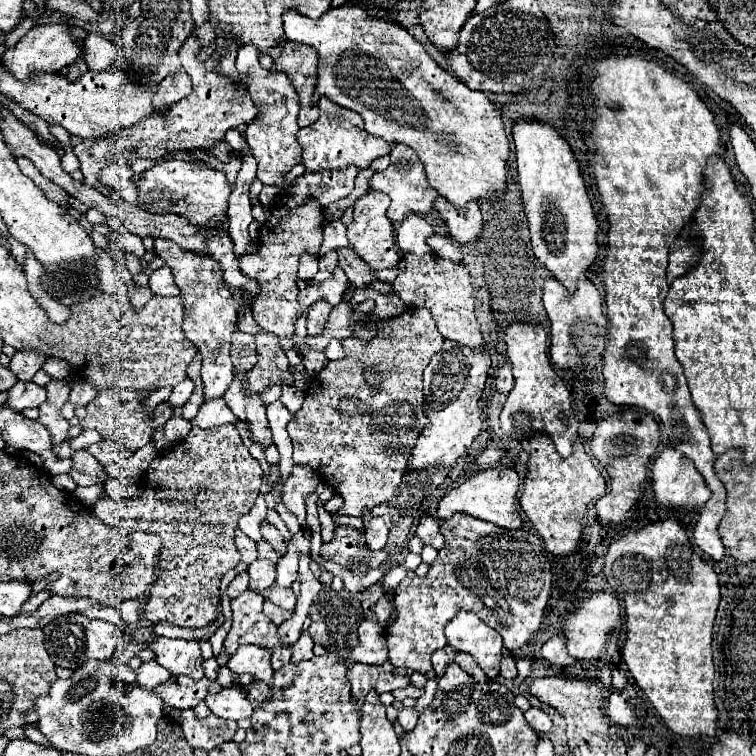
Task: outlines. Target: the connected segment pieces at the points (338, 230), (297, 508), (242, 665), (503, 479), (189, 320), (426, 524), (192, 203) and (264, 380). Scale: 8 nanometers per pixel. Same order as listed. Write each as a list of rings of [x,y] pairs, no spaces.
[[[341,220],[327,222],[327,226],[325,226],[325,240],[321,244],[319,256],[323,256],[329,250],[337,250],[337,248],[345,248],[345,246],[349,246],[347,234],[345,234],[345,224]]]
[[[295,466],[289,480],[283,486],[283,504],[285,508],[297,516],[299,524],[306,527],[306,497],[316,490],[320,480],[319,474],[307,466]]]
[[[243,646],[229,658],[227,668],[235,674],[251,674],[255,680],[265,684],[273,682],[273,668],[271,668],[271,654],[259,646]]]
[[[491,466],[487,470],[481,470],[481,472],[473,474],[469,480],[465,480],[457,488],[453,488],[445,498],[441,498],[441,502],[437,506],[437,516],[439,516],[439,520],[447,520],[455,512],[463,512],[463,514],[469,514],[473,518],[491,522],[491,524],[501,528],[516,530],[522,527],[517,494],[519,494],[517,472],[507,468],[507,466],[497,466],[497,468]]]
[[[155,238],[155,254],[161,256],[165,264],[171,268],[175,284],[181,292],[183,306],[185,306],[183,332],[199,348],[203,356],[201,378],[205,386],[203,388],[205,398],[211,400],[223,396],[233,380],[233,362],[229,350],[231,350],[231,334],[237,328],[239,304],[233,300],[231,290],[221,282],[219,266],[213,264],[213,260],[207,254],[199,256],[191,250],[177,246],[173,240],[163,240],[163,238]]]
[[[423,516],[419,520],[419,526],[417,526],[417,532],[415,532],[423,544],[427,546],[433,546],[435,550],[441,550],[445,546],[445,536],[439,532],[439,522],[431,516]]]
[[[169,160],[153,166],[151,170],[133,176],[139,190],[139,204],[153,214],[181,214],[189,218],[191,224],[205,226],[207,222],[227,218],[227,200],[231,194],[231,184],[221,170],[215,170],[203,162]]]
[[[257,332],[255,346],[259,354],[259,364],[247,374],[247,392],[263,392],[267,384],[280,382],[282,385],[293,386],[294,376],[289,374],[287,356],[279,346],[279,336],[271,332]]]

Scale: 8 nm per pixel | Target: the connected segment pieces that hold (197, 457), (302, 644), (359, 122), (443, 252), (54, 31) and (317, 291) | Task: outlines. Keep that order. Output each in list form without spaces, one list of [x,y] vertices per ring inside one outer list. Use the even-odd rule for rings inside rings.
[[[225,424],[209,430],[193,428],[187,434],[187,438],[171,446],[167,454],[157,454],[149,470],[141,476],[141,490],[143,490],[141,496],[127,500],[111,500],[105,496],[93,506],[95,516],[99,516],[105,524],[155,532],[163,540],[163,560],[159,560],[159,574],[151,584],[149,600],[143,608],[147,620],[151,620],[153,624],[169,622],[181,628],[205,628],[215,624],[221,606],[219,600],[221,578],[227,570],[239,564],[239,554],[235,552],[233,542],[237,520],[255,506],[261,482],[263,482],[263,468],[247,452],[235,424]]]
[[[303,632],[301,638],[291,646],[291,662],[301,662],[301,660],[309,660],[313,658],[313,640],[309,636],[309,632]]]
[[[327,98],[319,100],[319,118],[307,128],[299,132],[299,144],[303,148],[303,164],[307,172],[323,172],[323,170],[339,170],[355,164],[357,168],[369,168],[375,158],[389,154],[389,144],[383,138],[375,138],[363,128],[363,118],[343,108]]]
[[[435,234],[435,236],[431,236],[429,244],[431,244],[433,252],[435,252],[437,256],[441,256],[441,258],[449,258],[449,260],[461,258],[461,248],[459,248],[459,244],[453,242],[451,238],[445,238],[445,236]]]
[[[67,22],[57,24],[45,24],[45,26],[33,26],[13,48],[7,48],[3,54],[3,64],[13,76],[19,76],[19,80],[27,78],[35,70],[45,72],[59,72],[63,66],[73,64],[75,60],[85,56],[85,46],[79,40],[73,40],[73,26]]]
[[[337,264],[333,270],[319,270],[305,290],[301,290],[301,312],[305,312],[313,302],[327,300],[331,306],[339,304],[343,298],[343,292],[347,290],[347,274]]]

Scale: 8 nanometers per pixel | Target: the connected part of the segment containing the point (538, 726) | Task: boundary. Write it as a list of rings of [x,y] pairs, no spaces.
[[[529,708],[525,712],[525,720],[537,734],[545,734],[545,732],[551,730],[551,718],[541,708]]]

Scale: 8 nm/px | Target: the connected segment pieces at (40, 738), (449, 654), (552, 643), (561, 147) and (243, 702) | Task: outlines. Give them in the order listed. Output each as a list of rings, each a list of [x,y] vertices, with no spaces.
[[[36,724],[26,725],[23,727],[23,730],[24,730],[25,735],[31,741],[55,748],[52,744],[49,744],[49,741],[43,736],[43,734],[41,734]]]
[[[443,646],[443,648],[439,648],[439,650],[431,656],[431,664],[433,664],[433,670],[437,672],[437,676],[441,676],[441,674],[445,672],[447,664],[451,664],[451,662],[455,660],[457,654],[459,654],[459,652],[457,652],[455,648],[451,648],[451,646]]]
[[[555,636],[549,642],[545,642],[545,646],[541,648],[541,656],[547,662],[557,664],[557,666],[571,666],[571,664],[577,662],[573,656],[569,656],[567,646],[565,646],[565,640],[561,636]]]
[[[517,122],[513,126],[513,142],[517,150],[517,180],[529,220],[533,254],[573,294],[577,290],[577,280],[587,274],[599,250],[599,224],[579,164],[567,142],[549,124]]]
[[[237,686],[223,688],[223,692],[207,696],[205,704],[209,706],[209,710],[215,716],[227,718],[227,720],[241,720],[241,718],[249,718],[253,714],[251,702],[247,700],[247,696],[243,692],[239,692]]]

